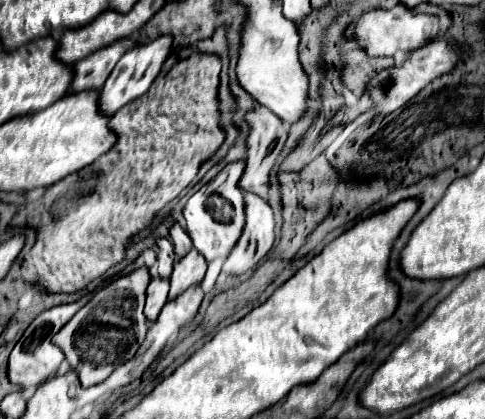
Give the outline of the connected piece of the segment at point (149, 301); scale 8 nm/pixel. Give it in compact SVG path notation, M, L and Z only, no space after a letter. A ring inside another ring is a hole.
M149 267L149 275L151 275L151 281L145 289L145 309L143 309L147 323L155 321L157 313L161 313L161 305L165 305L167 289L169 289L169 279L159 277L155 267Z

